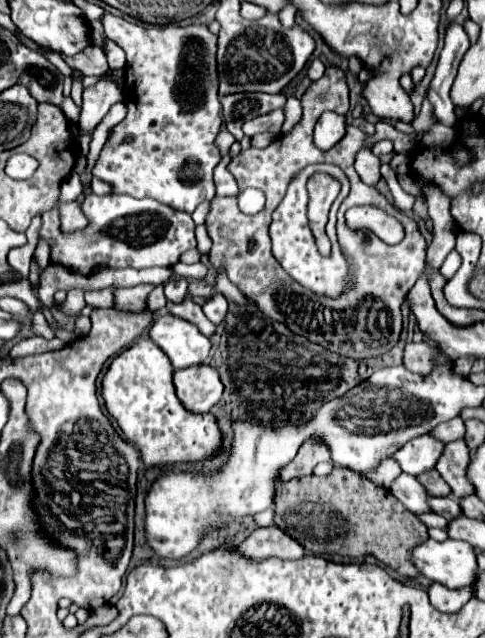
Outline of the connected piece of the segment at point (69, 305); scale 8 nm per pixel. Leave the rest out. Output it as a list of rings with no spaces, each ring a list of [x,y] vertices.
[[[71,289],[68,291],[66,296],[66,301],[62,303],[62,311],[64,313],[78,313],[80,309],[84,309],[84,305],[86,305],[84,300],[84,291],[80,289]]]

